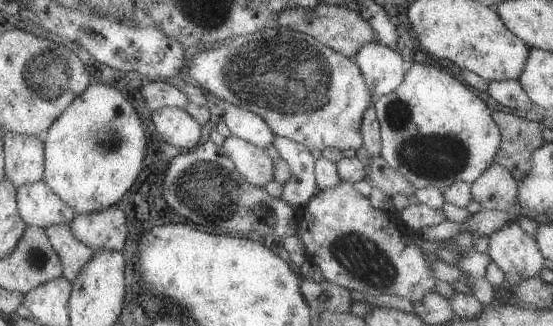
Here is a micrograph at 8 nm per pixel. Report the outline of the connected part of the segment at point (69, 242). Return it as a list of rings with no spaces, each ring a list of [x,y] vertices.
[[[53,225],[46,232],[64,262],[64,276],[73,283],[85,265],[96,256],[96,250],[77,239],[70,225]]]

